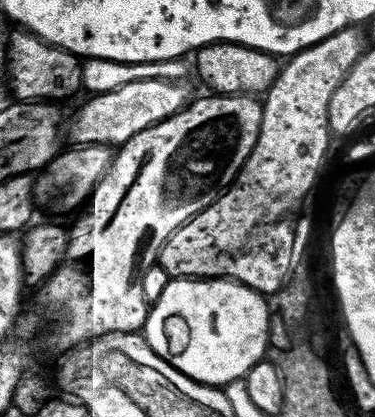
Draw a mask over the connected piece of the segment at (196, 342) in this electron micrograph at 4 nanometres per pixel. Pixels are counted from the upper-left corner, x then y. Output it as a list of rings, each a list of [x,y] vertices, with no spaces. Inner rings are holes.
[[[171,279],[168,287],[149,306],[144,326],[144,340],[176,371],[188,375],[201,385],[225,387],[246,373],[268,353],[270,312],[267,298],[249,284],[229,279]]]

